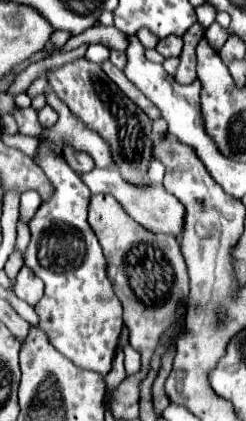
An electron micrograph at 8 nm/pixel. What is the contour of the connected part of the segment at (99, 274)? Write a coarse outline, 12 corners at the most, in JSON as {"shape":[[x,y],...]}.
{"shape":[[39,144],[54,187],[24,265],[46,285],[38,327],[106,375],[122,305],[86,221],[90,189]]}

